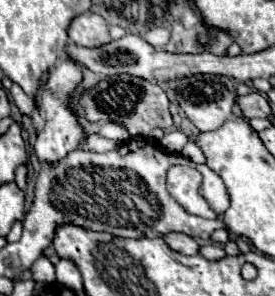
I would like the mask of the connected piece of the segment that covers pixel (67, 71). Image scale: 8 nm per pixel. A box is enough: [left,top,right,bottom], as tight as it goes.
[35,57,85,163]

